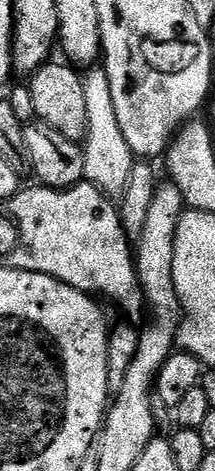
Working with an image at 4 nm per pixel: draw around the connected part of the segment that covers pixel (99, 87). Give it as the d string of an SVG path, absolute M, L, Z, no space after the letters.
M90 69L84 75L84 102L88 105L88 129L84 140L84 179L107 196L118 197L126 190L136 157L120 133L116 121L116 105L112 105L112 85L108 85L105 70Z

